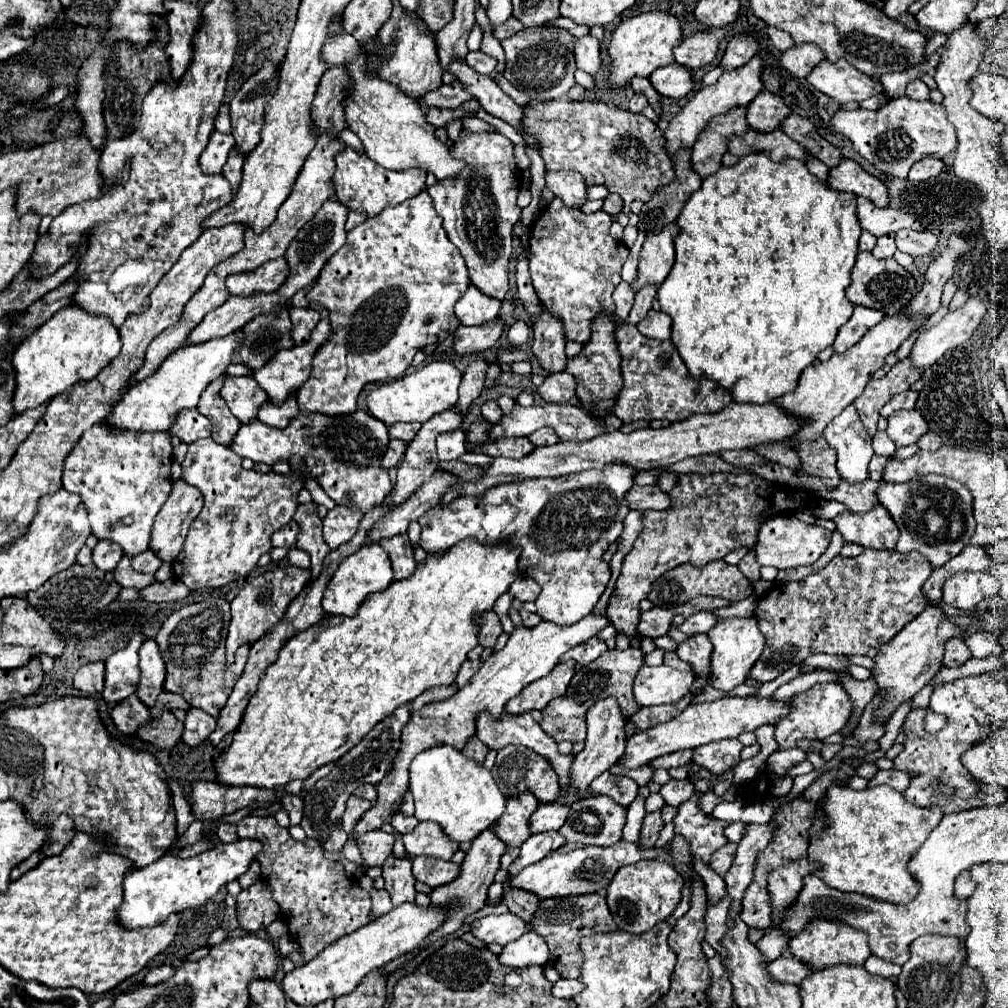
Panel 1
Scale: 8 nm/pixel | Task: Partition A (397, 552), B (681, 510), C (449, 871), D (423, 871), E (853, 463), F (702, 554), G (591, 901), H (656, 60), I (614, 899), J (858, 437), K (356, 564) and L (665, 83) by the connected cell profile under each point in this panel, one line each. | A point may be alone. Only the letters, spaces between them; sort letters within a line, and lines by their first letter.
A
B F
C D
E J
G
H
I
K
L

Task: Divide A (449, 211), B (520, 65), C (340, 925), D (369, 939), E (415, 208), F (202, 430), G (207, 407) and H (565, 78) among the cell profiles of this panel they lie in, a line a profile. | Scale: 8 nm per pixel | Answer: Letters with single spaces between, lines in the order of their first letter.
A
B H
C
D
E
F
G

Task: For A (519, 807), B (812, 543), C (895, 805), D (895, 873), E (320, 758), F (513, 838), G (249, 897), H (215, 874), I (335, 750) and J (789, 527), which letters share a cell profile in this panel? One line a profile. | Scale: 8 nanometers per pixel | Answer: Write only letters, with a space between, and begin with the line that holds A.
A F
B J
C D
E I
G
H

